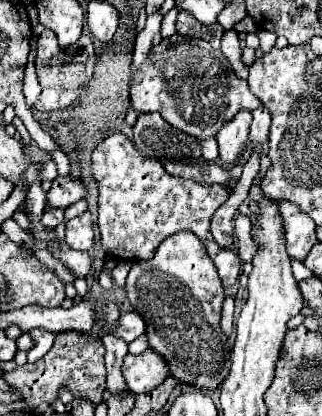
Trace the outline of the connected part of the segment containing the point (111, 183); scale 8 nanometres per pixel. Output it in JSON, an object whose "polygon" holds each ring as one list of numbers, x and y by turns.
{"polygon":[[121,133,107,137,95,147,93,175,99,183,99,229,105,253,125,261,151,259,163,239,179,231,193,231,207,247,209,257,219,271,221,283,231,287,239,281,239,255,231,249,219,247,209,231,213,213,229,197,223,185,201,185,167,175,161,163,145,159]]}

